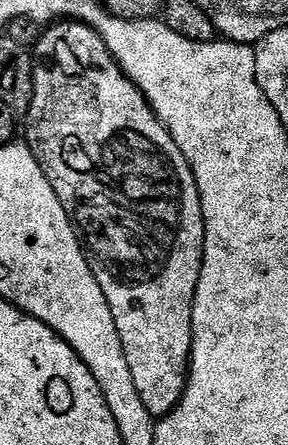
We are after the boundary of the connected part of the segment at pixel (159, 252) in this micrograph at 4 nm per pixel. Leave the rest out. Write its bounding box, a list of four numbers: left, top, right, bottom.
[26,20,205,418]

